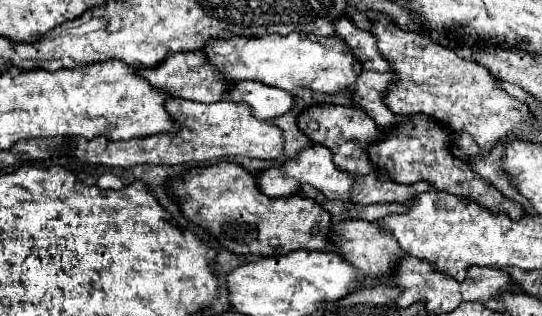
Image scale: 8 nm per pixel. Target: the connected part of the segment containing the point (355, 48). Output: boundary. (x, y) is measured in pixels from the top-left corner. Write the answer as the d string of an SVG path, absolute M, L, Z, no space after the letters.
M345 16L333 20L333 26L335 26L335 34L345 40L351 54L355 56L357 62L361 62L361 66L365 70L389 72L389 66L387 66L385 58L381 58L381 54L377 54L373 34L369 34L365 30L359 30L357 26L351 26L349 18L345 18Z

